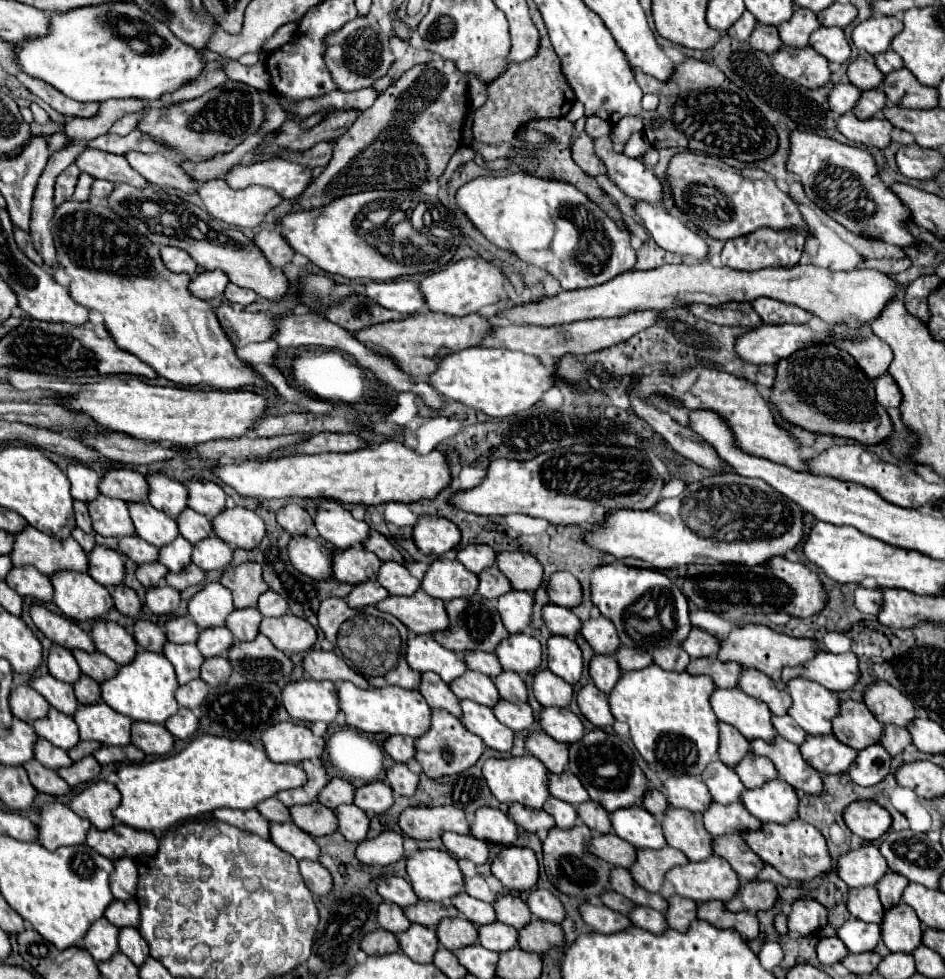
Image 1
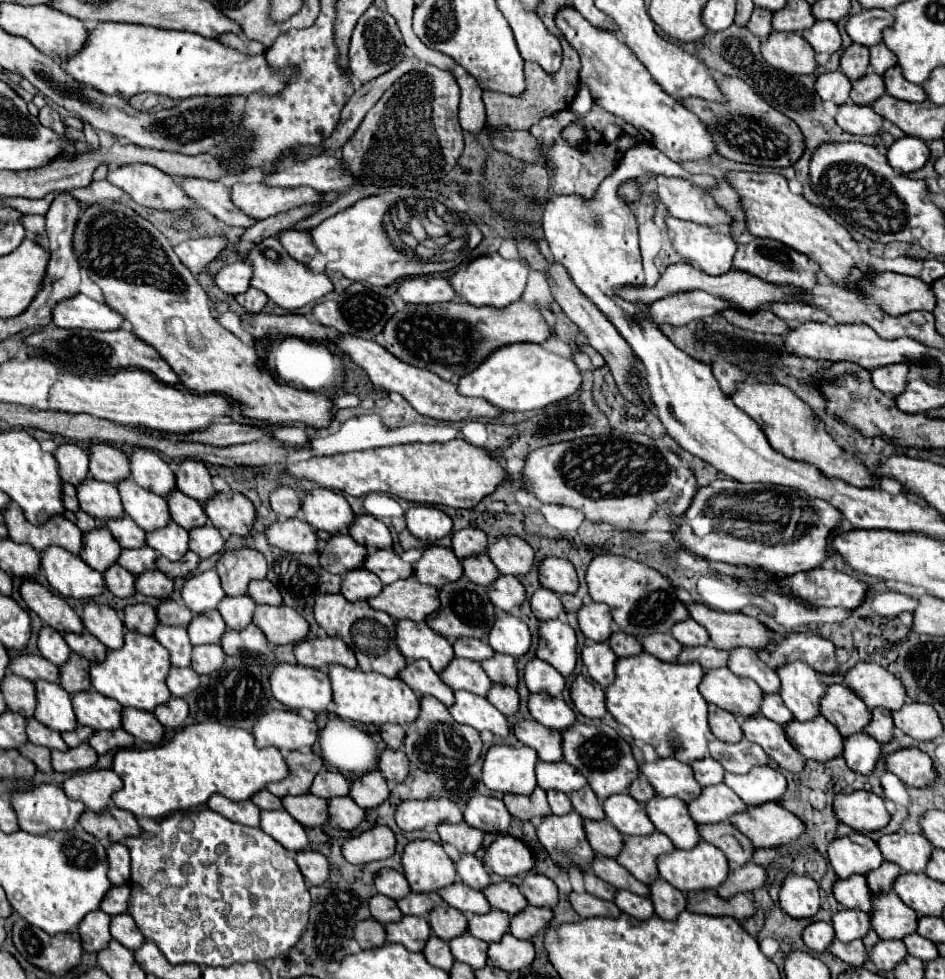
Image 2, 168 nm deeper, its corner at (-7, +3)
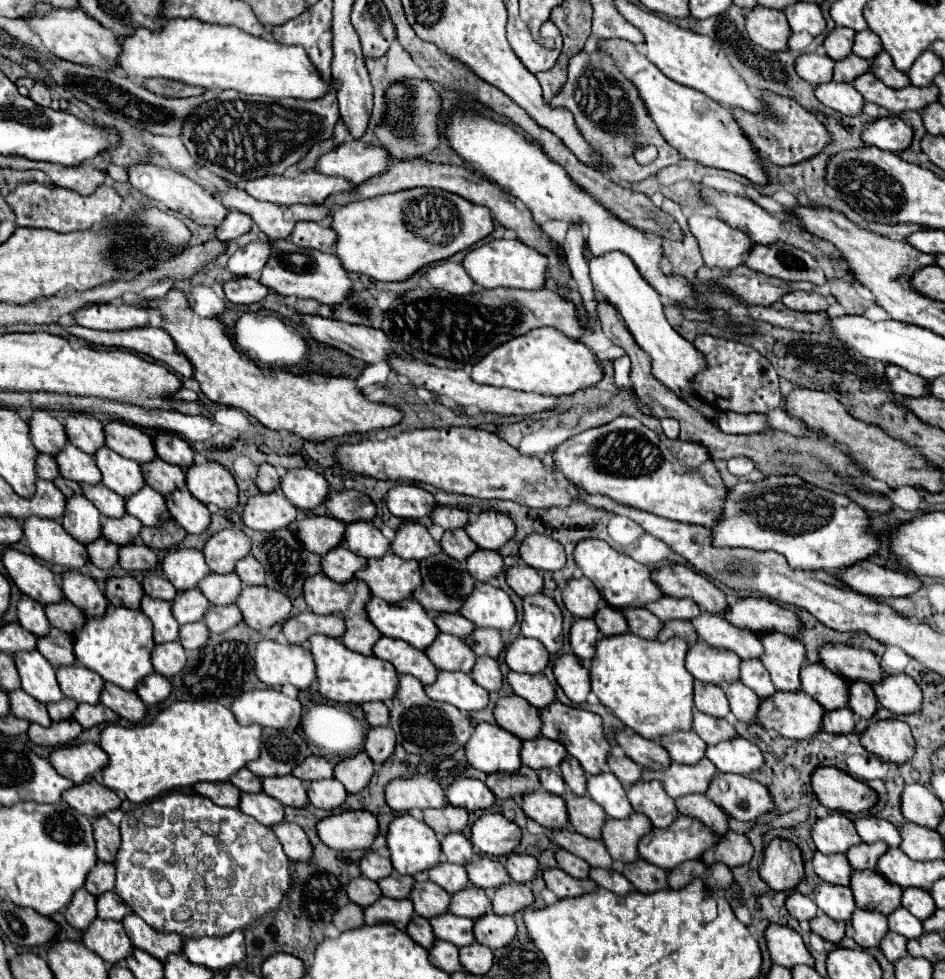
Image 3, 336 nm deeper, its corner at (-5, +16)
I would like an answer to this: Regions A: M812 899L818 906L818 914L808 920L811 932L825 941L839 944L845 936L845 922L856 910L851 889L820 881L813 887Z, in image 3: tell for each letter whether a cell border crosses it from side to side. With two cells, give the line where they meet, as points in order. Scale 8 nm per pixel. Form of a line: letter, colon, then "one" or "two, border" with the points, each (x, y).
A: two, border (818, 911), (822, 911), (833, 919), (844, 923)

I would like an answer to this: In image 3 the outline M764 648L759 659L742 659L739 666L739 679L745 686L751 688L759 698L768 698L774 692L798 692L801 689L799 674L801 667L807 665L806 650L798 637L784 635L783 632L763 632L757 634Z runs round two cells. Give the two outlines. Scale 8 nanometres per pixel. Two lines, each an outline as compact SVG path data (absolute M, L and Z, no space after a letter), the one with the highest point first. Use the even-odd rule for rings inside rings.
M777 631L763 632L757 637L764 648L758 660L767 670L776 691L798 692L801 667L808 663L803 641Z
M742 659L739 670L740 682L751 688L759 698L768 698L776 692L775 685L760 660Z

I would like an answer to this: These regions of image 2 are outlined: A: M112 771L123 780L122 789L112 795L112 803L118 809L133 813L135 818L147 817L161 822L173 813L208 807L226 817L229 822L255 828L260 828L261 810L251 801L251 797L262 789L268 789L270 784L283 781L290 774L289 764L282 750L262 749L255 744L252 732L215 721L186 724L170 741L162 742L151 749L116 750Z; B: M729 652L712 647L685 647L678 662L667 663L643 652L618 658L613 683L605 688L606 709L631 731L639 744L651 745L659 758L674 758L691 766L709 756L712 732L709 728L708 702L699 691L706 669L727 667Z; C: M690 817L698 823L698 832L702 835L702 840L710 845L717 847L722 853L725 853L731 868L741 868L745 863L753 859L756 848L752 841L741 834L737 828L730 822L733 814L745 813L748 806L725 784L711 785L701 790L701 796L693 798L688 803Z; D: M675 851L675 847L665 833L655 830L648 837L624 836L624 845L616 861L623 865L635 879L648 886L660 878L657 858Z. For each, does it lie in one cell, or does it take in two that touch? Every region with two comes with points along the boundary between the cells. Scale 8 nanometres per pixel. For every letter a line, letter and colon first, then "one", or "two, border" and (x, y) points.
A: two, border (250, 800), (235, 801), (216, 793), (206, 801), (206, 806)
B: two, border (678, 662), (695, 661), (704, 670)
C: two, border (729, 822), (721, 821), (698, 825)
D: one

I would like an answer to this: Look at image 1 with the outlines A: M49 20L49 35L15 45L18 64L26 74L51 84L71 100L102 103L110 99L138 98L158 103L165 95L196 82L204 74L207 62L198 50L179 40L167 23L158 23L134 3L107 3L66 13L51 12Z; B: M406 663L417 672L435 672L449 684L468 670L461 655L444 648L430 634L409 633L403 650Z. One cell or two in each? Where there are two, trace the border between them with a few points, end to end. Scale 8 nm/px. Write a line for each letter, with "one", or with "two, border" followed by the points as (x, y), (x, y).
A: one
B: one

